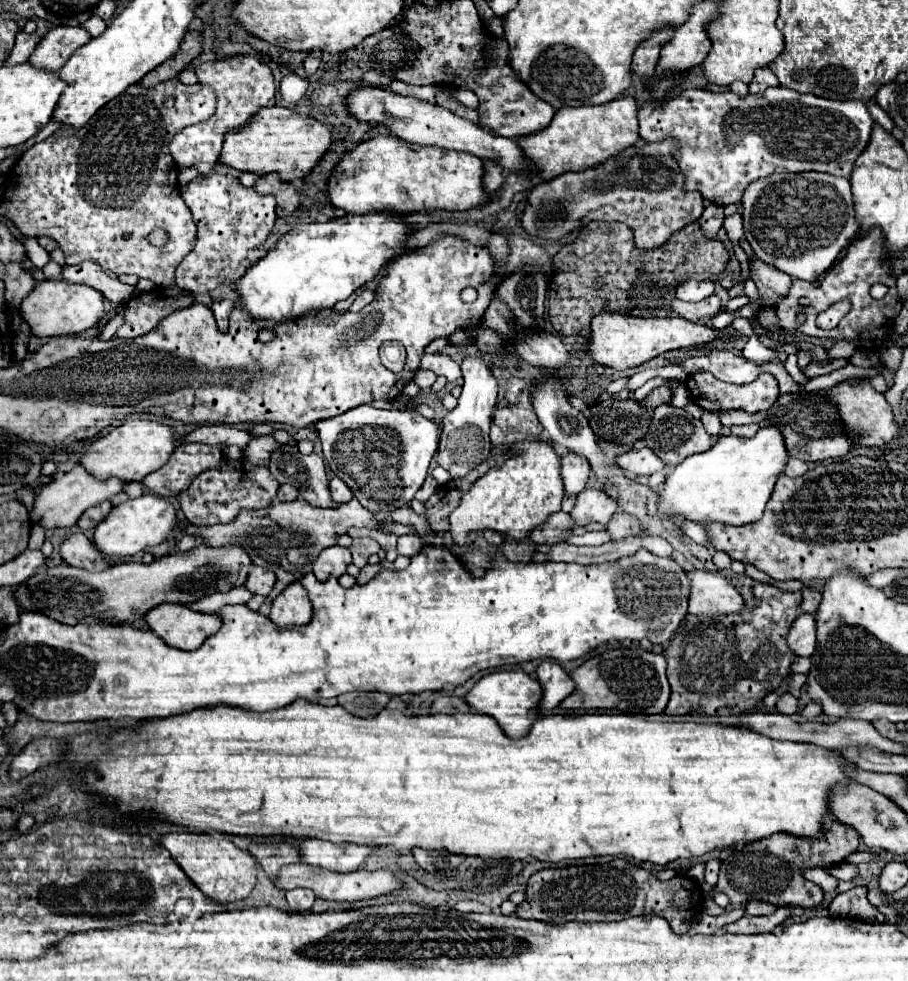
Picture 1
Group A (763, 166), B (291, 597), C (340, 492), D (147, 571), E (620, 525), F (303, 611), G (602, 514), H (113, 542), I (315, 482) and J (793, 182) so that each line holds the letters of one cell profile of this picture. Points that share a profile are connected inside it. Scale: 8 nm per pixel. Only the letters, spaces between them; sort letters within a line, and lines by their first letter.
A
B F
C
D
E
G
H
I
J

